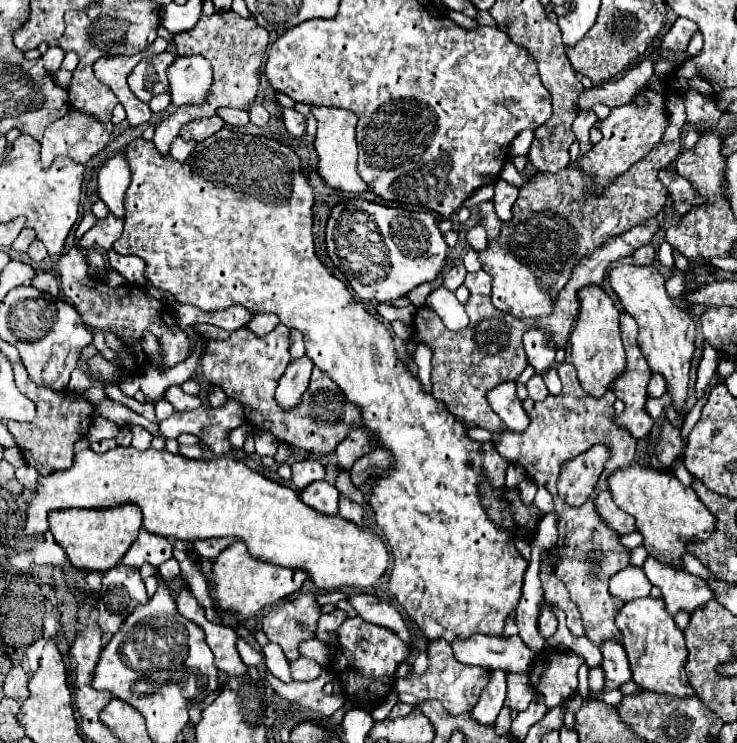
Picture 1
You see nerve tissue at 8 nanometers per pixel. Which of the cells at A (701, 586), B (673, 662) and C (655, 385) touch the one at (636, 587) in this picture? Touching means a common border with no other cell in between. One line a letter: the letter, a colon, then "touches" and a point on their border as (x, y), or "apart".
A: touches (647, 576)
B: touches (637, 598)
C: apart

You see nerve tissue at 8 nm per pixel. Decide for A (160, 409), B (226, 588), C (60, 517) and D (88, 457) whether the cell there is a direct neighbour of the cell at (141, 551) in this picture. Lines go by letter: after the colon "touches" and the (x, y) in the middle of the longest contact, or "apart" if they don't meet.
A: apart
B: apart
C: touches (131, 545)
D: touches (156, 534)

